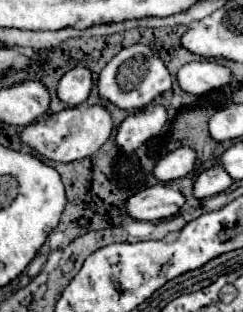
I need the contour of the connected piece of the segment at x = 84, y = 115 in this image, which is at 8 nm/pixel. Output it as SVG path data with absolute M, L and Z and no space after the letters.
M79 104L65 108L59 114L43 116L41 120L29 124L21 134L21 140L49 160L73 162L97 152L109 140L111 132L113 132L113 118L105 106Z

